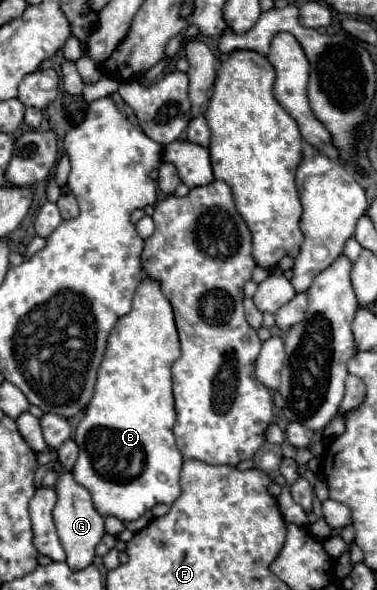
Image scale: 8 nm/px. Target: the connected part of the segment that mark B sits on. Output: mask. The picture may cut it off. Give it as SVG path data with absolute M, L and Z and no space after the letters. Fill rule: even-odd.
M145 275L143 281L139 283L137 287L137 293L135 293L135 299L133 299L133 307L127 315L119 317L119 321L115 323L111 335L109 335L109 341L107 341L107 351L105 351L105 357L103 357L103 363L97 371L97 383L95 383L95 393L93 393L93 399L91 403L87 405L85 409L85 417L81 419L81 423L77 425L75 429L75 443L79 445L79 457L75 461L75 467L73 467L73 479L83 485L91 497L93 497L93 503L95 507L99 507L99 513L103 517L107 515L115 515L119 517L121 521L133 521L137 517L141 517L147 509L151 509L153 505L157 503L173 503L179 495L181 495L181 483L179 483L179 475L181 475L181 465L183 465L183 457L175 445L175 437L173 437L173 425L175 425L175 407L173 407L173 393L171 393L171 365L179 359L181 355L181 349L179 349L179 335L177 335L177 327L175 327L175 317L173 317L173 307L169 303L169 299L165 297L163 289L161 289L161 283L155 281L153 277Z

